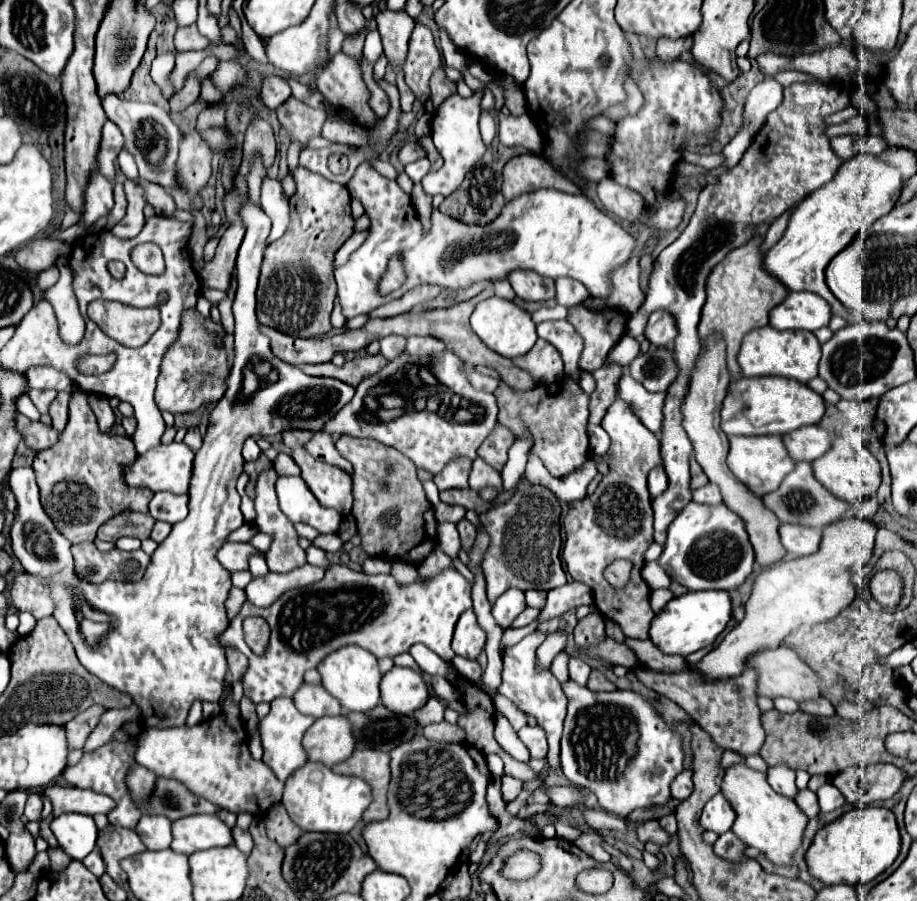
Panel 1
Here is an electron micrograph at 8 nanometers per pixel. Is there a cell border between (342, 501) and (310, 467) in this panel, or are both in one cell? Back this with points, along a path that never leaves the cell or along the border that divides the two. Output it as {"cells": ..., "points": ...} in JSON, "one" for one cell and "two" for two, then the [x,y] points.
{"cells":"one","points":[[323,479]]}

